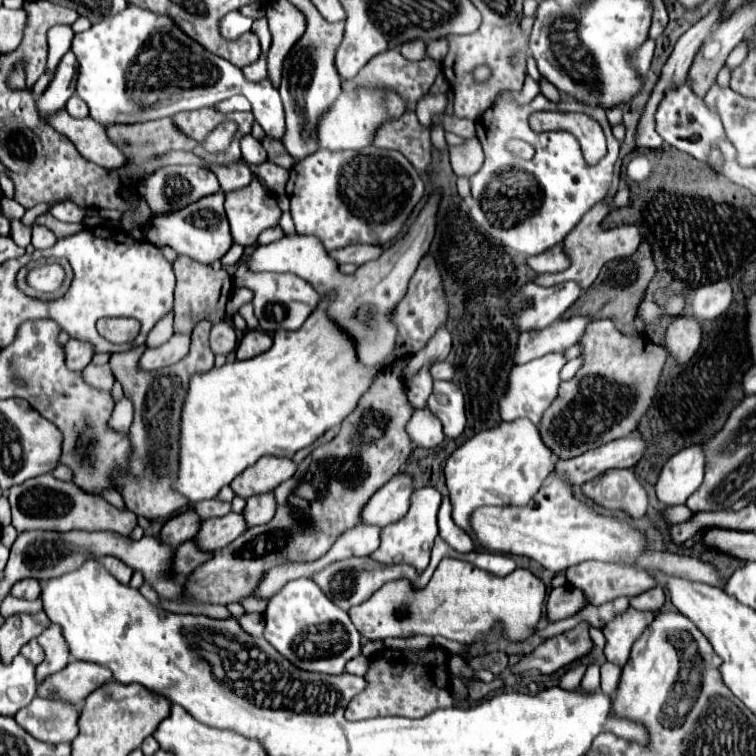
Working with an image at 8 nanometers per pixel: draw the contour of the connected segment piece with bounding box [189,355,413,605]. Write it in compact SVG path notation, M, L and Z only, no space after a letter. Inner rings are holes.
M411 357L397 359L383 369L359 399L355 411L343 419L337 437L331 443L315 447L299 463L297 473L273 491L277 513L267 525L249 527L189 575L189 599L227 605L251 597L275 565L317 561L343 531L361 523L361 511L371 495L399 473L413 451L413 441L405 431L413 405L407 399L403 383L403 371Z

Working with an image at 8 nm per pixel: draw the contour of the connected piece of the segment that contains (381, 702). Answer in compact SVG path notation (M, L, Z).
M431 647L427 651L393 651L385 649L379 655L373 657L371 669L365 675L369 681L369 689L365 693L359 693L349 703L345 717L349 721L359 719L371 719L381 715L401 715L401 717L423 717L425 713L431 713L437 707L445 705L469 705L467 701L455 701L449 689L449 673L445 665L447 657L437 647Z

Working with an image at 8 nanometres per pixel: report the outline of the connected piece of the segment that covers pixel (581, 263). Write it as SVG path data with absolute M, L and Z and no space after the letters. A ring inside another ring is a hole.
M601 203L597 209L591 209L577 225L577 229L573 229L573 233L569 233L569 237L563 241L563 249L569 253L569 257L573 257L573 265L565 271L559 273L557 277L537 277L535 283L551 287L563 281L577 281L583 289L589 289L593 285L593 281L597 279L601 267L611 261L611 259L619 259L619 257L629 257L637 251L639 243L643 241L639 227L615 227L615 229L601 229L601 219L607 213L607 203Z

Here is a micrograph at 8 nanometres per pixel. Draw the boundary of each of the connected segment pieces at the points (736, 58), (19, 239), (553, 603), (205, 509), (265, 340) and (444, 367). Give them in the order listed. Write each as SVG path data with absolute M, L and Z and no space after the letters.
M741 41L741 43L731 51L731 55L729 55L729 59L727 59L727 67L729 67L729 69L735 69L735 67L745 59L747 51L749 51L749 41Z
M9 219L11 221L11 239L19 247L27 247L31 243L31 227L23 225L19 219Z
M573 585L557 587L549 593L547 617L551 621L559 621L559 619L577 615L587 605L589 605L589 601L585 601L585 593L581 593L581 589L575 589Z
M217 497L215 499L207 499L207 501L201 501L195 505L199 515L203 519L211 519L211 517L223 517L231 511L231 503L225 503L225 501L219 501Z
M261 329L247 331L237 347L237 359L251 359L259 353L265 353L271 345L273 345L273 339L265 331Z
M441 361L441 363L435 363L431 367L431 373L433 373L433 379L443 379L443 381L451 381L455 377L455 365L449 363L449 361Z

